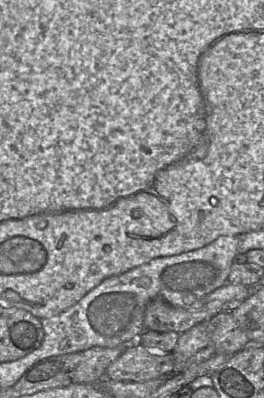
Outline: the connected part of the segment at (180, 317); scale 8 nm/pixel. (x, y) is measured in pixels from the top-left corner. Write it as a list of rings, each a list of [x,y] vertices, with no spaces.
[[[154,299],[145,309],[144,331],[182,334],[197,324],[208,322],[213,316],[230,307],[232,306],[214,300],[183,308],[172,306],[162,299]]]

